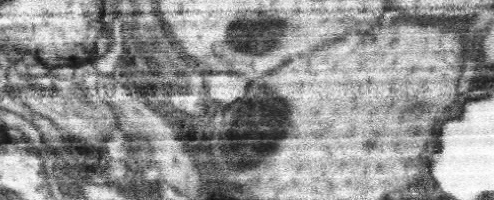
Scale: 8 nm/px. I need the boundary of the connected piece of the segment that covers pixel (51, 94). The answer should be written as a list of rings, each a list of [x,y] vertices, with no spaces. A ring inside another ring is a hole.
[[[84,61],[82,64],[74,67],[74,77],[71,79],[72,86],[78,90],[78,95],[69,96],[61,95],[59,89],[53,84],[46,89],[38,89],[37,91],[29,91],[24,87],[21,91],[17,92],[20,98],[27,106],[37,114],[43,114],[44,117],[49,118],[57,128],[65,128],[70,136],[76,137],[79,140],[84,140],[87,144],[97,144],[97,146],[104,146],[115,130],[121,129],[119,125],[119,115],[115,112],[114,108],[99,99],[99,76],[91,62]],[[97,140],[97,142],[95,142]]]

